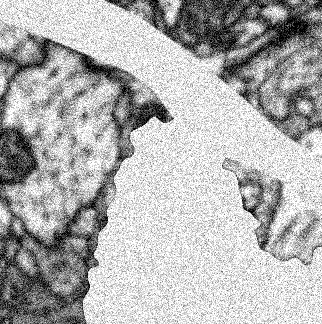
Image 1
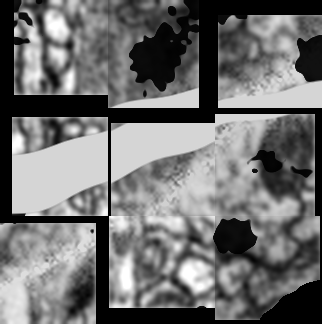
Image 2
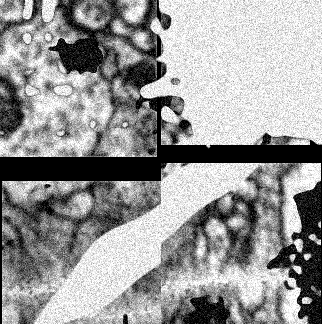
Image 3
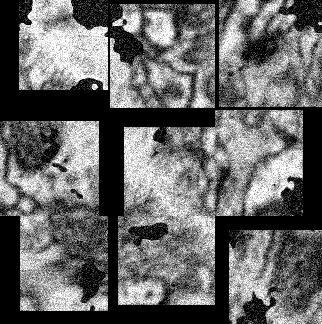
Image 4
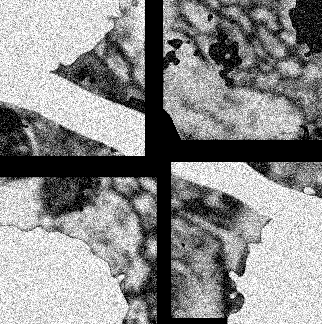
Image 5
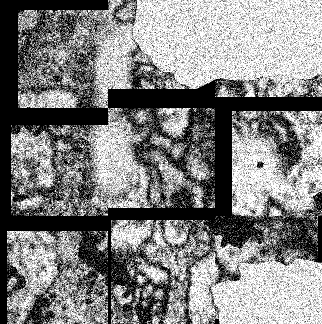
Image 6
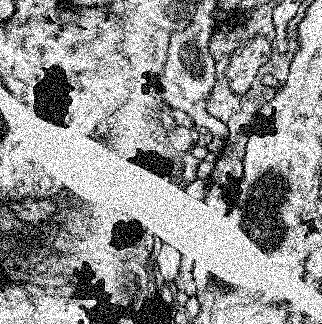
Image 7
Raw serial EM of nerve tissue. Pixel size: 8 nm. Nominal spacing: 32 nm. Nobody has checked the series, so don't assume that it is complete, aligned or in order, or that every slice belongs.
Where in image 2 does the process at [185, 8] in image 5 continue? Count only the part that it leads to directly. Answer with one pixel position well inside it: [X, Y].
[55, 25]

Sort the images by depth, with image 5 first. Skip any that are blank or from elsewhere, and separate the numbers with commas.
5, 1, 3, 6, 7, 4, 2

